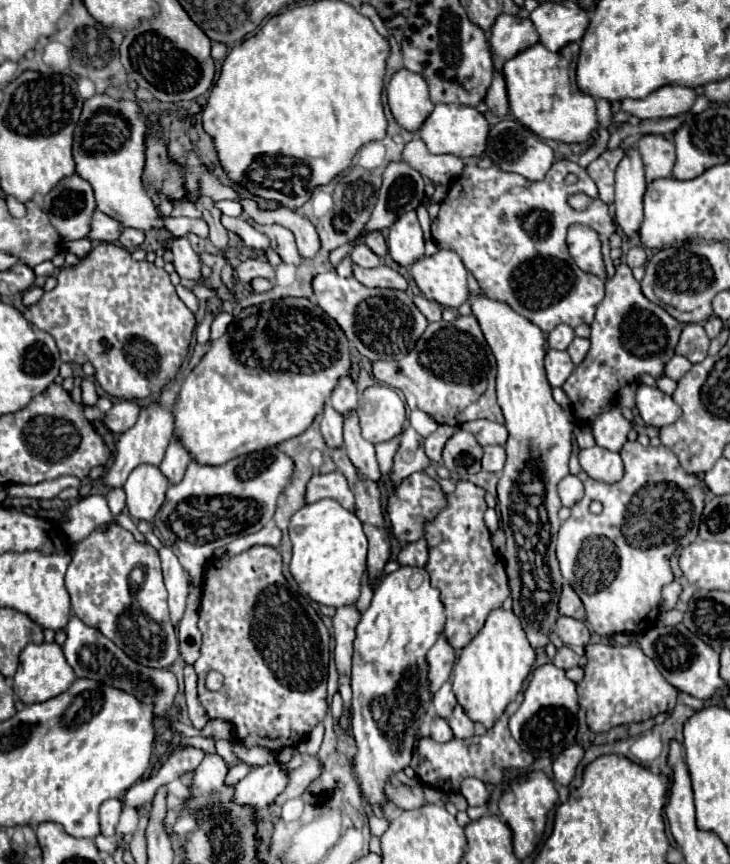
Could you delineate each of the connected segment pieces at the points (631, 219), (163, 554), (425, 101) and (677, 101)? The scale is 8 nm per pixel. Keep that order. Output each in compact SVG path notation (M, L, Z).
M628 149L626 157L616 169L616 223L626 237L632 237L640 229L642 199L646 191L644 165L638 149Z
M170 547L160 549L160 561L162 561L162 573L164 573L164 585L168 589L168 605L170 605L170 621L174 627L178 627L184 609L186 609L186 595L188 595L188 575L184 573L182 565L178 563L176 555Z
M398 69L392 75L386 95L394 119L412 133L418 133L420 125L434 109L424 77L412 73L410 69Z
M664 85L646 99L624 99L620 107L638 119L670 119L690 111L694 101L694 89L682 85Z

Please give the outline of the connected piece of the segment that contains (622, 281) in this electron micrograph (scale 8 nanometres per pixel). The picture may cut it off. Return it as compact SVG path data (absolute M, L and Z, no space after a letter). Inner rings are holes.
M620 263L616 275L606 283L606 297L598 305L590 327L590 351L562 385L572 401L574 417L580 423L592 423L616 399L616 393L624 385L634 383L642 373L660 377L664 365L674 355L682 331L682 323L644 297L640 283L632 277L632 269L626 263Z

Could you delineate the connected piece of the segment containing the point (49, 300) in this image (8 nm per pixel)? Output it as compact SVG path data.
M100 243L78 265L62 267L58 273L58 285L44 293L38 303L30 305L24 311L24 317L28 323L54 337L64 363L92 363L96 369L94 377L100 387L108 395L120 399L156 397L180 371L196 327L194 313L182 303L176 289L172 291L168 273L164 269L156 269L154 263L132 261L124 247L112 243Z

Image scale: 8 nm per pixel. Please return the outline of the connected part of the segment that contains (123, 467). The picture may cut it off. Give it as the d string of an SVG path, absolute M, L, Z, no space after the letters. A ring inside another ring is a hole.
M150 403L148 407L144 407L140 411L140 417L136 421L136 425L132 429L128 429L126 433L122 433L116 441L116 449L114 449L114 457L112 463L108 465L108 469L102 475L102 483L108 489L116 489L122 487L126 477L130 475L130 471L142 463L148 465L160 465L162 457L166 453L166 445L172 441L174 435L174 421L172 421L172 413L168 409L162 409L156 403Z

